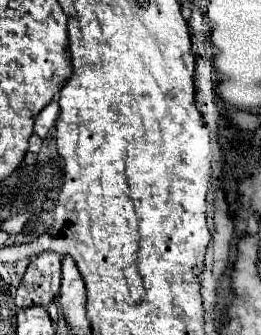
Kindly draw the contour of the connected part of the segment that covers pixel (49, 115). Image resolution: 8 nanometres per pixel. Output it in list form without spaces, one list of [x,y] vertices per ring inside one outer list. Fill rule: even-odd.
[[[49,102],[47,108],[43,108],[35,120],[35,134],[39,138],[45,138],[49,128],[57,122],[57,116],[59,116],[59,104],[57,102]]]

